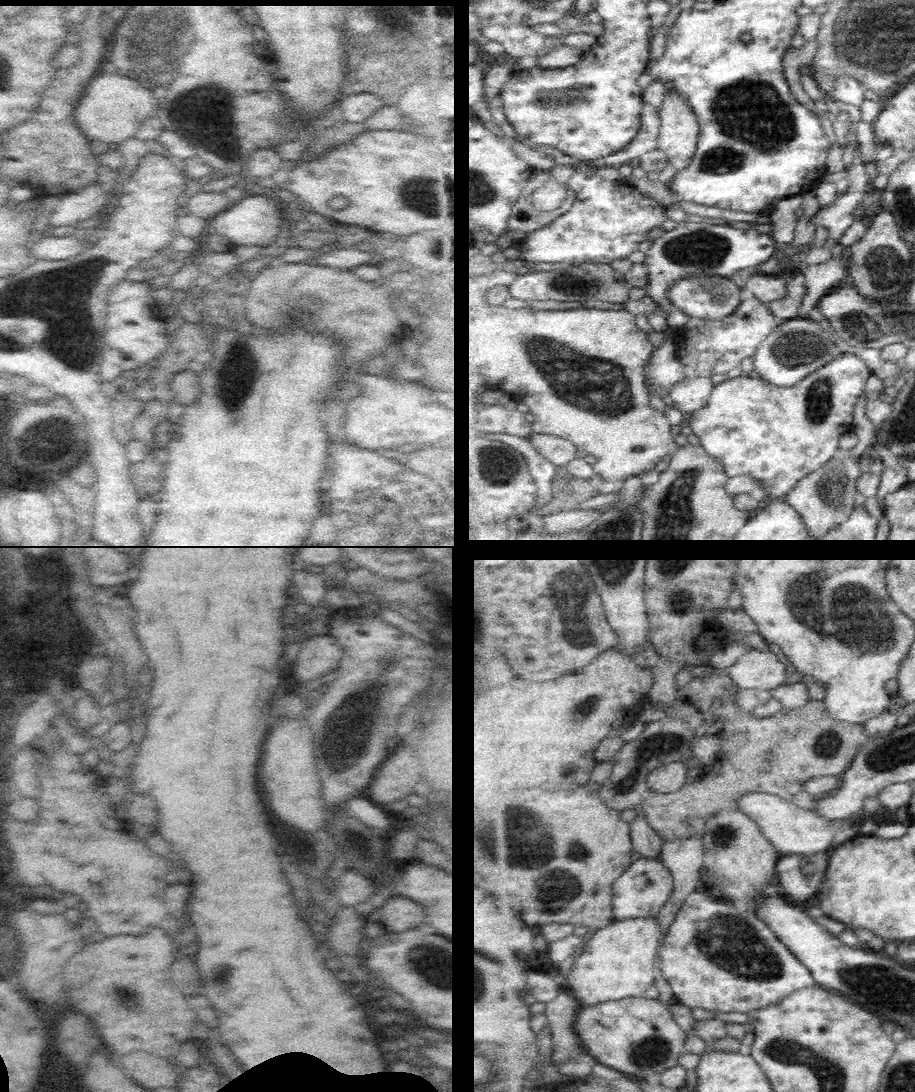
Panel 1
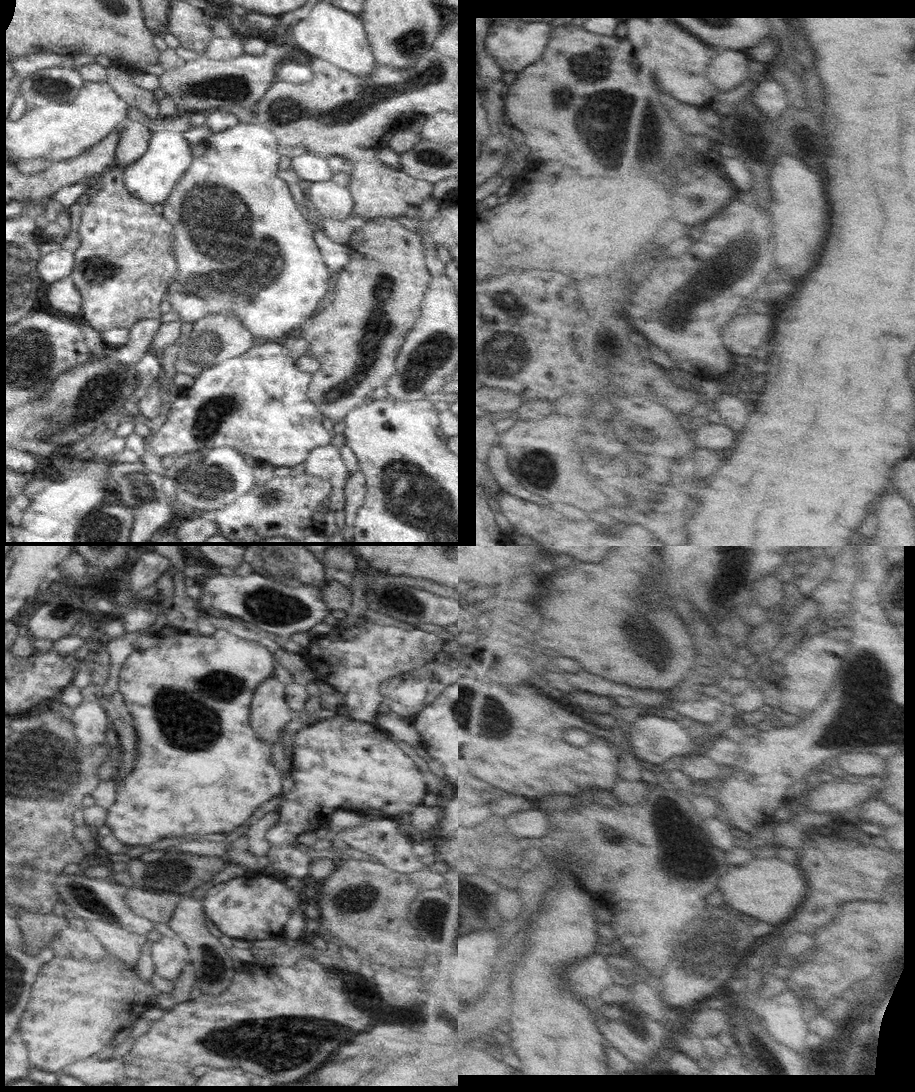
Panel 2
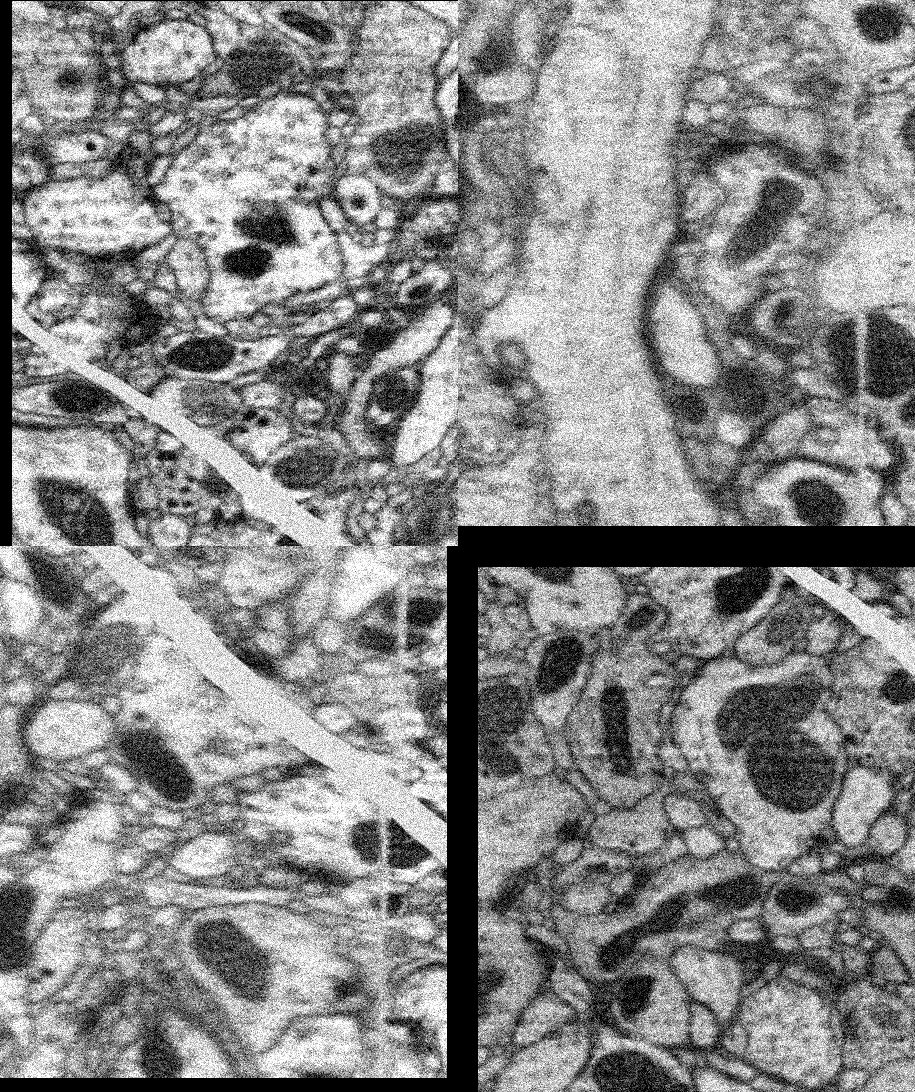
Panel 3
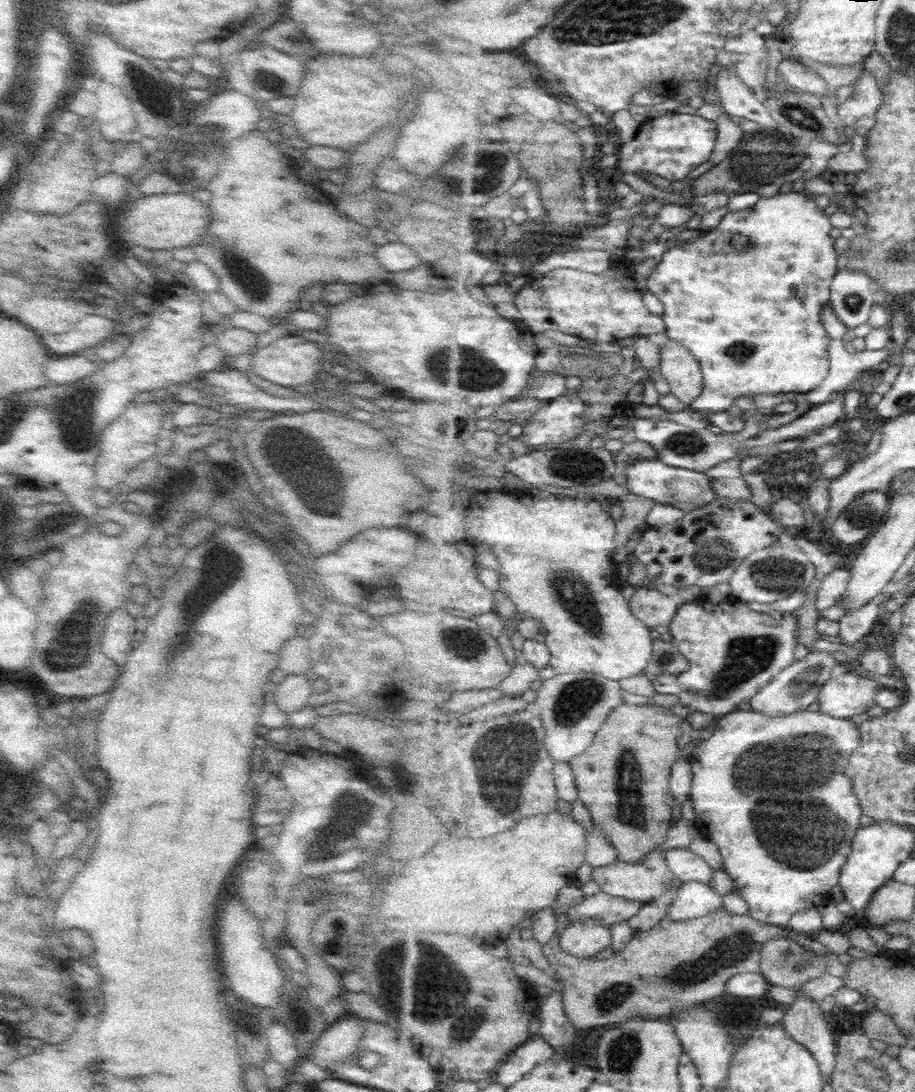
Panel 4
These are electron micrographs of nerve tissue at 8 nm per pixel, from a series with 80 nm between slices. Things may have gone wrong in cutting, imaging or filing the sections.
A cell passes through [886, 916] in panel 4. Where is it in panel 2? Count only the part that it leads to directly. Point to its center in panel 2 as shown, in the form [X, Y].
[133, 138]

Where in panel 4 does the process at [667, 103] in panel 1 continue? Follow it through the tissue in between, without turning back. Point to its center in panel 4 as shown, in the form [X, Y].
[678, 367]

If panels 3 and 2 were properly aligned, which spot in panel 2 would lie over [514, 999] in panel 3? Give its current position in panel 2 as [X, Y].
[546, 71]

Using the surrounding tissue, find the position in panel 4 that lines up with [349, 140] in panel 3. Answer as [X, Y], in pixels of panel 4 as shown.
[848, 244]

